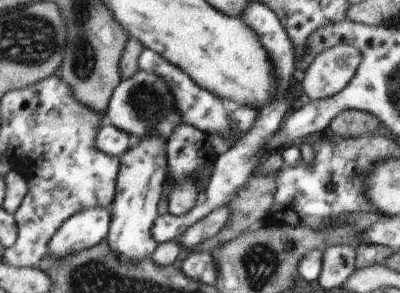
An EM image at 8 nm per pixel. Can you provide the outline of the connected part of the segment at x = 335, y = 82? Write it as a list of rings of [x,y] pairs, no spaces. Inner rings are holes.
[[[336,44],[314,56],[306,71],[299,74],[300,87],[309,100],[321,101],[338,93],[352,79],[360,62],[361,53],[357,47],[348,44]]]

